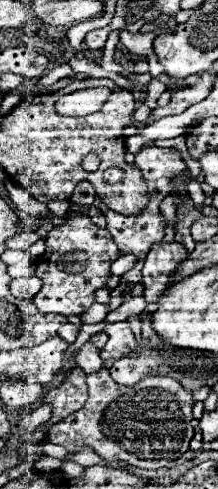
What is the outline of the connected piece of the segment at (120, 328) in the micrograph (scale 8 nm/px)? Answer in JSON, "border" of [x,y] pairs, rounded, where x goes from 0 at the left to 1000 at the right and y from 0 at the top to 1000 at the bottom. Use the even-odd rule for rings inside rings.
{"border":[[[587,658],[495,663],[495,667],[477,671],[477,679],[495,683],[495,699],[486,699],[486,708],[459,716],[468,740],[569,732],[569,728],[587,728],[587,724],[606,724],[606,720],[624,716],[624,691],[615,691]]]}

